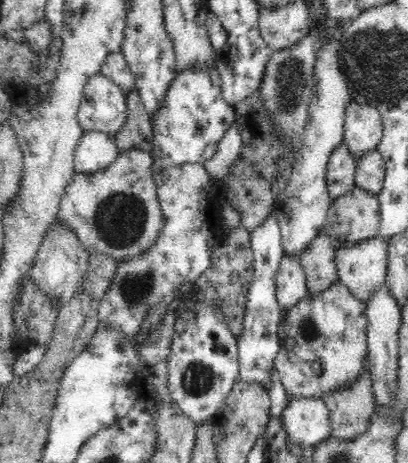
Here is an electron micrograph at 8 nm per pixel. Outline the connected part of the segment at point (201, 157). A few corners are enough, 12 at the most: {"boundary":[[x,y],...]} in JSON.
{"boundary":[[185,69],[152,120],[152,170],[205,163],[236,121],[217,69]]}

